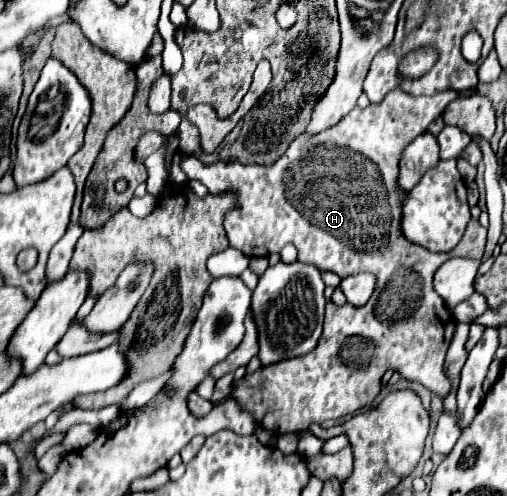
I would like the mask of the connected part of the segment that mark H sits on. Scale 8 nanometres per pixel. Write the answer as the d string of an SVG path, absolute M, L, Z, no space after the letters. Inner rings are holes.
M394 89L382 99L382 103L370 103L366 109L354 107L344 119L314 137L300 135L298 139L294 139L294 143L290 143L290 147L278 159L278 163L274 163L274 167L250 167L242 163L204 165L194 155L182 157L180 167L189 180L202 181L210 189L210 193L238 193L238 207L230 211L224 219L224 227L234 249L242 251L248 257L264 257L264 249L266 253L280 253L286 243L292 243L298 249L298 261L312 263L318 269L334 271L340 277L366 271L376 275L376 287L366 305L356 307L352 303L336 305L332 301L327 302L322 339L314 351L292 361L260 365L256 373L248 373L240 381L232 383L230 397L238 401L242 409L250 411L254 421L270 433L296 433L304 431L310 423L324 423L328 419L338 419L354 413L356 409L374 401L382 387L380 379L388 369L402 373L410 381L422 383L426 389L440 395L442 399L450 395L452 381L444 371L444 361L456 323L444 299L438 297L438 293L434 291L432 279L436 269L446 259L482 259L486 229L476 219L472 219L466 235L450 253L432 253L416 243L410 243L400 229L402 207L406 203L408 191L398 187L398 161L402 157L402 151L418 135L422 135L428 125L438 115L442 115L446 105L456 97L456 89L446 89L430 97L414 97L402 89ZM348 337L364 337L372 341L370 349L362 349L362 353L358 355L342 349Z

